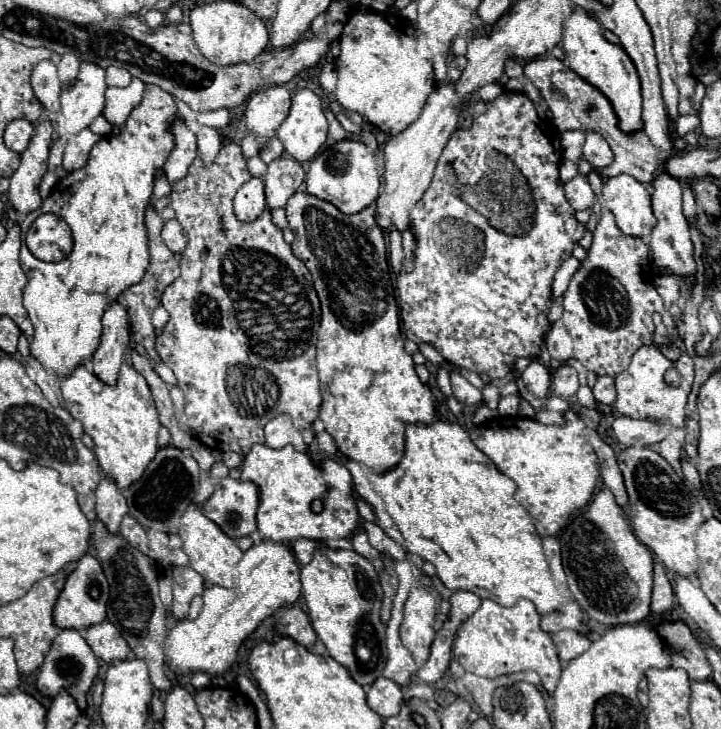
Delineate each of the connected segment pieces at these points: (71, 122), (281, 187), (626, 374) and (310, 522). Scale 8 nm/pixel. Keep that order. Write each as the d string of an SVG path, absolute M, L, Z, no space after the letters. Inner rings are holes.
M83 61L79 65L77 77L63 85L61 109L55 113L55 131L57 135L71 139L83 127L103 113L105 107L105 69L97 63Z
M277 157L267 165L263 181L265 181L265 197L271 209L283 207L287 199L299 189L301 181L307 177L303 165L291 157Z
M655 345L641 347L633 355L629 369L615 375L613 381L615 381L615 391L617 391L613 405L621 415L649 417L649 419L657 419L657 421L667 421L667 423L677 425L677 427L681 427L685 423L687 397L689 397L691 385L693 385L693 361L689 355L683 353L677 363L671 363ZM671 365L675 365L681 371L681 385L679 387L669 387L663 383L663 375Z
M257 443L243 457L239 467L241 481L249 481L259 491L257 505L257 531L263 539L287 541L293 543L301 537L309 539L335 539L349 537L351 531L359 525L359 515L351 497L351 475L345 465L327 461L325 471L317 469L305 453L299 453L293 445L273 449L265 443ZM325 495L325 509L315 513L309 509L309 503L315 497Z

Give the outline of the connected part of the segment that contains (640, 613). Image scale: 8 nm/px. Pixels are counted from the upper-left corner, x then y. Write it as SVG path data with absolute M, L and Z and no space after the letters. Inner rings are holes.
M601 489L593 495L591 503L577 509L567 525L559 531L561 539L561 565L567 575L567 587L573 595L573 599L583 607L583 611L609 627L613 625L625 625L625 623L639 623L643 621L651 611L651 551L645 547L637 535L633 533L631 525L625 519L623 507L613 499L613 493L609 489Z

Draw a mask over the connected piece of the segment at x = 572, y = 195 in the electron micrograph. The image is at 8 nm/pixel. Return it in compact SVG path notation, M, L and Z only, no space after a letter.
M577 175L577 177L573 177L571 181L563 183L563 191L565 191L567 201L569 201L571 207L575 207L575 209L587 209L587 207L591 207L593 201L595 201L595 193L593 193L589 181L587 181L585 177L581 177L581 175Z

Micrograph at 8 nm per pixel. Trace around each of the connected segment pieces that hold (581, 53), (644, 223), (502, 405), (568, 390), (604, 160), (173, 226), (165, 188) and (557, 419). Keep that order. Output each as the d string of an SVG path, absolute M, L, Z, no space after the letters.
M573 13L565 21L563 49L567 53L567 61L565 61L567 67L573 73L577 73L581 79L585 79L589 85L597 87L601 91L601 95L609 101L609 105L617 117L617 127L625 133L639 133L643 129L641 79L637 77L635 65L629 59L629 55L625 55L625 51L619 45L609 43L601 35L599 21L587 13Z
M627 173L609 177L601 187L601 197L623 233L635 237L647 237L651 233L655 223L651 197L637 179Z
M513 393L513 395L507 395L507 397L501 397L501 399L499 399L499 413L501 413L501 415L511 415L511 417L515 417L519 403L521 403L521 397L515 395L515 393Z
M563 361L557 369L553 369L551 389L553 389L553 393L557 393L561 397L573 397L577 393L577 389L579 389L579 373L577 373L577 369Z
M589 131L587 133L587 139L583 143L583 155L597 169L609 165L611 159L613 159L611 149L609 149L609 143L597 131Z
M169 219L161 231L161 239L163 243L173 251L173 253L179 253L185 249L187 245L187 235L185 235L185 229L181 227L181 223L177 223L177 219Z
M157 169L155 173L155 183L153 183L153 197L161 197L161 195L169 195L173 189L171 181L167 179L163 169Z
M541 409L535 413L535 421L543 423L543 425L553 425L553 423L561 423L561 413L555 413L555 411L547 411L547 409Z

